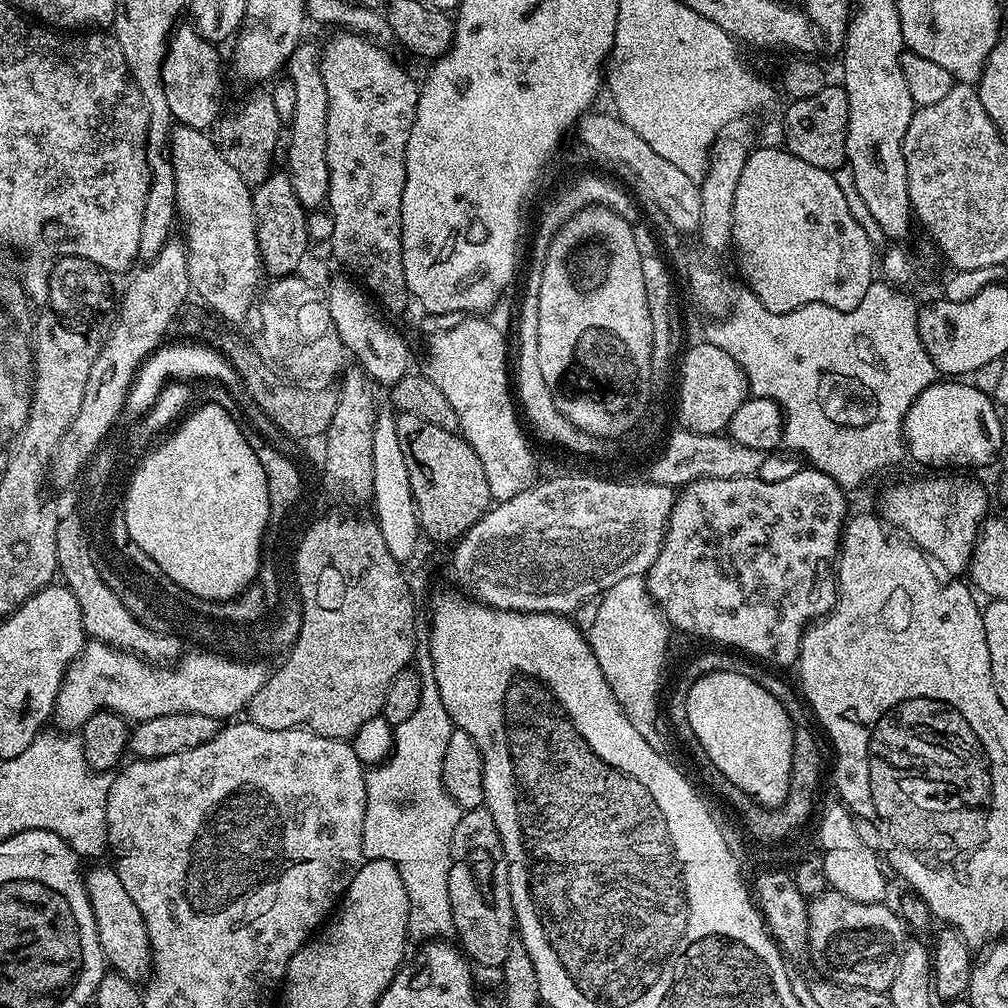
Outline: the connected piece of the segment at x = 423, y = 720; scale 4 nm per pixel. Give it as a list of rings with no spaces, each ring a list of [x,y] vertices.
[[[424,646],[417,647],[414,664],[422,678],[422,698],[413,716],[406,718],[406,722],[395,725],[392,755],[383,764],[367,769],[364,778],[366,818],[362,842],[367,859],[390,862],[398,870],[398,874],[402,874],[402,886],[406,886],[408,895],[409,937],[413,941],[432,942],[437,938],[448,938],[448,935],[451,937],[454,932],[448,883],[452,865],[452,839],[462,810],[454,802],[454,798],[450,798],[442,782],[442,758],[446,754],[446,742],[450,742],[454,725],[446,706],[442,706],[442,694],[438,694],[431,651]]]

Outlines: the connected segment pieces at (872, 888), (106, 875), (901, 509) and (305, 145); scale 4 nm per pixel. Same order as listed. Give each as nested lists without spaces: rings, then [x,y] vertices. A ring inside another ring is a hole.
[[[836,802],[833,808],[826,809],[820,820],[820,852],[824,861],[823,879],[828,879],[835,891],[863,904],[878,904],[885,899],[888,892],[888,884],[884,881],[885,865],[881,857],[858,838],[854,817],[843,803]]]
[[[96,862],[92,869],[87,869],[84,884],[88,888],[90,906],[94,910],[94,918],[98,926],[98,942],[104,951],[104,959],[115,971],[121,972],[130,981],[139,981],[139,976],[147,977],[152,967],[152,947],[150,938],[146,934],[146,922],[142,918],[138,906],[134,906],[134,898],[126,894],[126,886],[122,886],[122,878],[118,878],[115,867],[108,868],[104,862]]]
[[[932,476],[929,480],[904,480],[901,484],[892,484],[884,493],[880,496],[880,509],[878,509],[878,515],[885,524],[891,526],[893,529],[899,530],[911,543],[915,544],[917,548],[923,550],[937,565],[940,564],[948,572],[961,572],[961,574],[967,573],[968,563],[972,561],[972,551],[976,545],[976,540],[980,536],[982,531],[982,525],[989,515],[988,512],[988,492],[979,484],[976,480],[963,480],[962,477],[956,476]]]
[[[301,42],[286,65],[287,79],[294,86],[294,118],[290,121],[292,141],[288,144],[286,171],[298,194],[298,202],[305,210],[313,210],[328,198],[330,170],[326,166],[326,120],[330,98],[326,98],[326,82],[322,82],[320,69],[321,45]]]

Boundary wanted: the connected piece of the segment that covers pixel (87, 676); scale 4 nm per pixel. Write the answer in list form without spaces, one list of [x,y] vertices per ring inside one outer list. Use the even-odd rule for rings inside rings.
[[[100,640],[85,643],[79,656],[68,665],[64,672],[64,684],[56,699],[55,727],[60,730],[80,730],[91,715],[102,710],[116,712],[128,722],[139,722],[158,718],[162,714],[178,714],[179,712],[206,714],[217,718],[225,718],[224,716],[236,718],[239,717],[236,716],[239,712],[241,715],[247,709],[250,698],[254,698],[254,694],[262,690],[262,686],[270,675],[269,669],[264,669],[260,665],[263,663],[260,662],[245,662],[240,658],[227,660],[224,656],[187,656],[185,655],[175,667],[160,667],[139,655],[104,644]]]

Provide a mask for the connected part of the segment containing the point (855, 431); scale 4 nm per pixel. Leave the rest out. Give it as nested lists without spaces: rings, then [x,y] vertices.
[[[873,282],[870,286],[870,290],[866,290],[866,298],[862,298],[862,302],[859,306],[857,306],[854,310],[850,310],[849,312],[843,312],[842,310],[838,310],[837,308],[831,308],[830,306],[826,306],[825,304],[807,304],[806,306],[802,306],[798,310],[794,310],[793,312],[787,312],[786,314],[774,314],[770,310],[766,310],[766,306],[762,306],[762,302],[758,302],[758,298],[754,293],[750,290],[744,290],[744,293],[741,294],[740,297],[733,299],[731,301],[730,307],[726,313],[726,315],[719,322],[713,323],[716,324],[712,329],[709,330],[708,336],[706,336],[707,343],[713,344],[714,346],[718,346],[722,350],[726,350],[726,354],[730,354],[730,358],[734,358],[734,362],[738,362],[738,366],[744,372],[744,377],[748,380],[748,391],[752,396],[761,396],[762,398],[770,398],[773,402],[778,405],[780,409],[784,412],[784,438],[783,443],[785,445],[789,444],[790,447],[793,448],[794,451],[797,452],[800,456],[805,456],[807,463],[811,465],[811,467],[816,468],[819,472],[825,472],[830,478],[834,478],[834,482],[838,482],[838,486],[845,490],[851,490],[851,488],[856,488],[859,486],[863,480],[868,480],[871,478],[875,472],[880,472],[883,468],[888,468],[891,464],[896,464],[900,459],[905,459],[906,456],[906,445],[904,443],[904,419],[906,418],[906,414],[910,410],[910,406],[912,403],[916,401],[918,398],[918,394],[922,394],[922,390],[926,390],[931,384],[937,383],[938,373],[936,367],[934,366],[934,362],[930,358],[930,354],[926,354],[926,346],[922,346],[922,338],[918,334],[918,318],[920,317],[918,311],[918,304],[915,304],[914,301],[911,300],[910,297],[907,296],[907,291],[901,290],[899,287],[893,286],[887,282]]]

